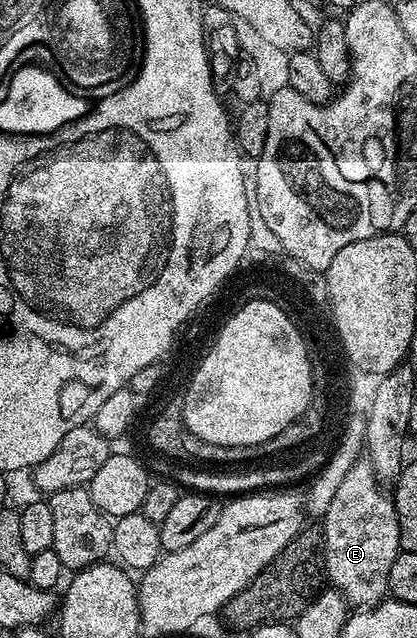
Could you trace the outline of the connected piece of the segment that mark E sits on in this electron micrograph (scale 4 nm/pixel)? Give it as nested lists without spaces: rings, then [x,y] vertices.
[[[357,461],[344,474],[321,524],[326,542],[325,578],[331,588],[342,592],[347,604],[354,609],[372,607],[387,598],[390,589],[388,573],[392,573],[392,561],[396,561],[400,550],[400,525],[394,501],[387,492],[385,495],[382,491],[385,490],[383,484],[378,482],[374,464],[369,461]]]

